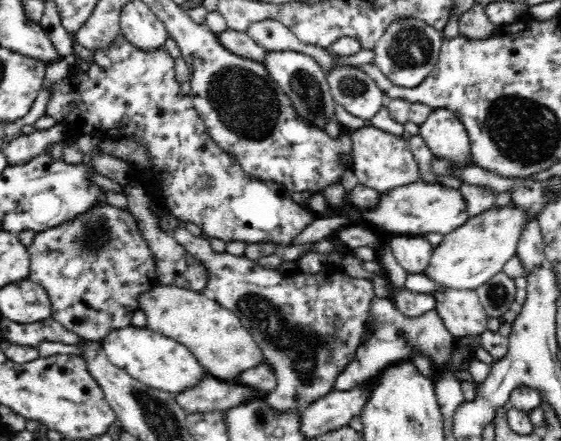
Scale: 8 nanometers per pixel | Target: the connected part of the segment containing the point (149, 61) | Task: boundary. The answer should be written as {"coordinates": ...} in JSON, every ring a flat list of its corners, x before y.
{"coordinates":[[120,31,109,46,91,51,94,53,87,71,70,69,64,79,49,89,45,115,67,128,66,138,88,135,96,140,127,139,145,147,151,165,135,170,134,178,165,214,180,224,187,221,195,223,206,237,217,237,226,242,245,241,247,244,276,243,283,247,291,246,293,237,313,221,315,214,304,204,295,202,283,184,252,179,233,156,219,148,209,136,192,96,181,92,175,61,164,45,151,52,143,52]]}

